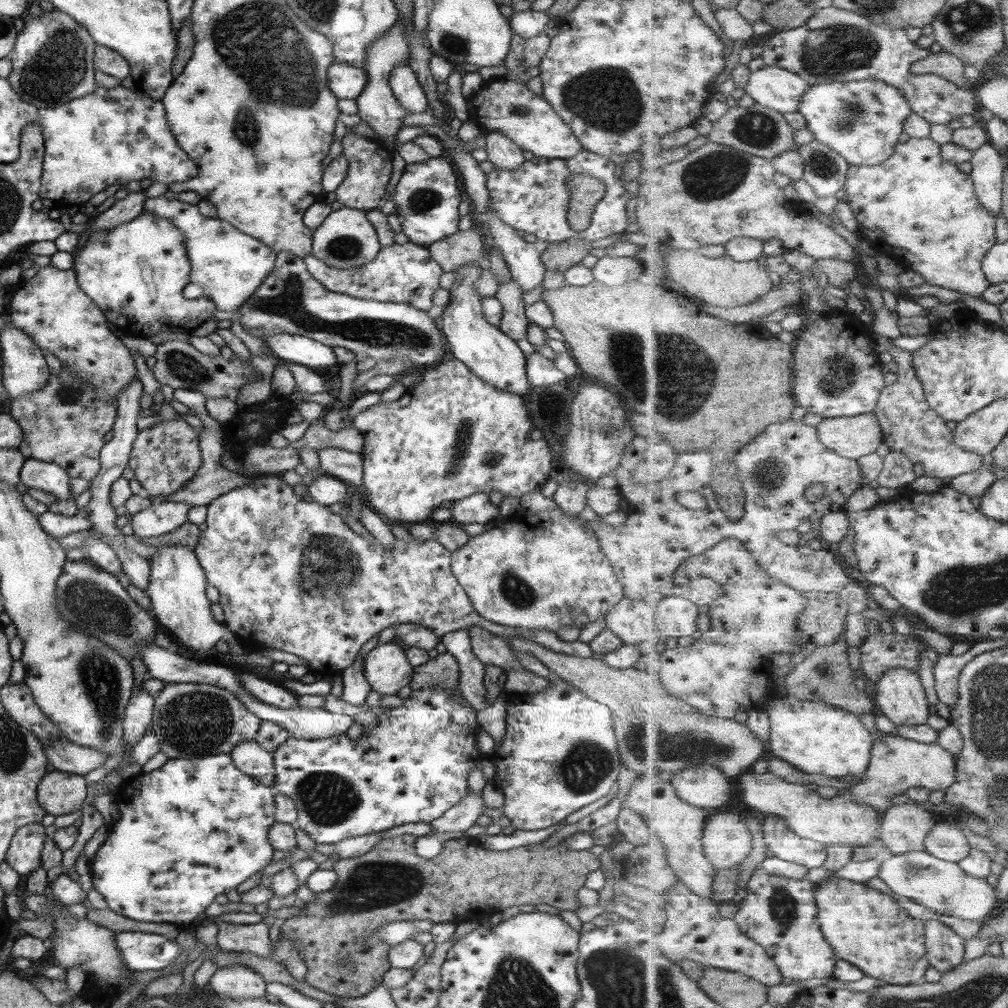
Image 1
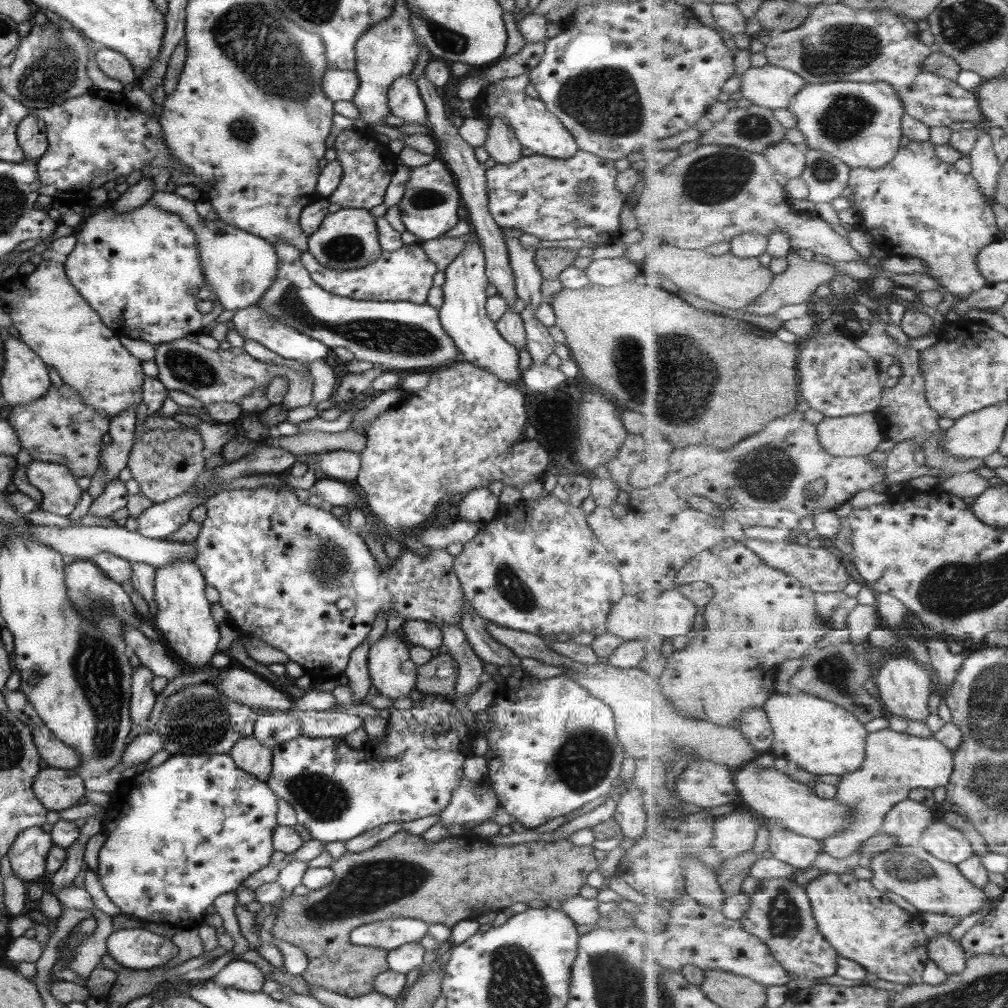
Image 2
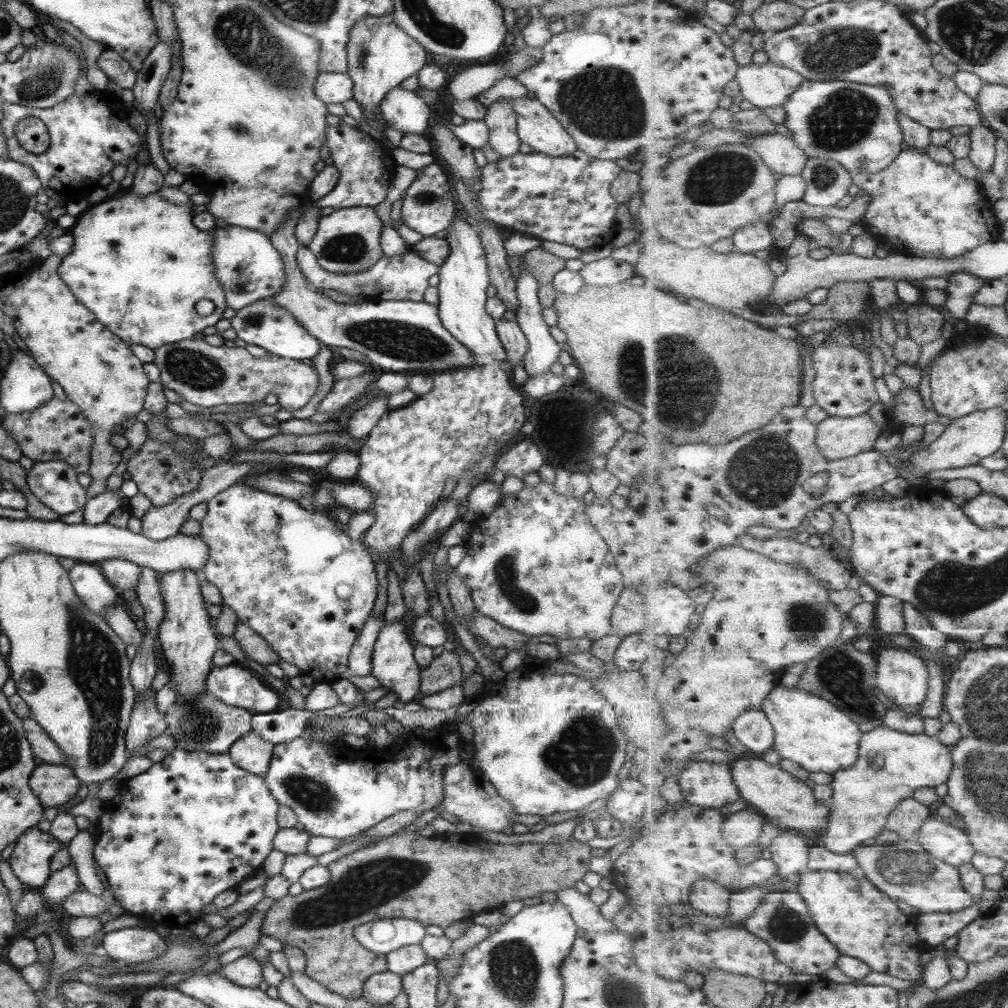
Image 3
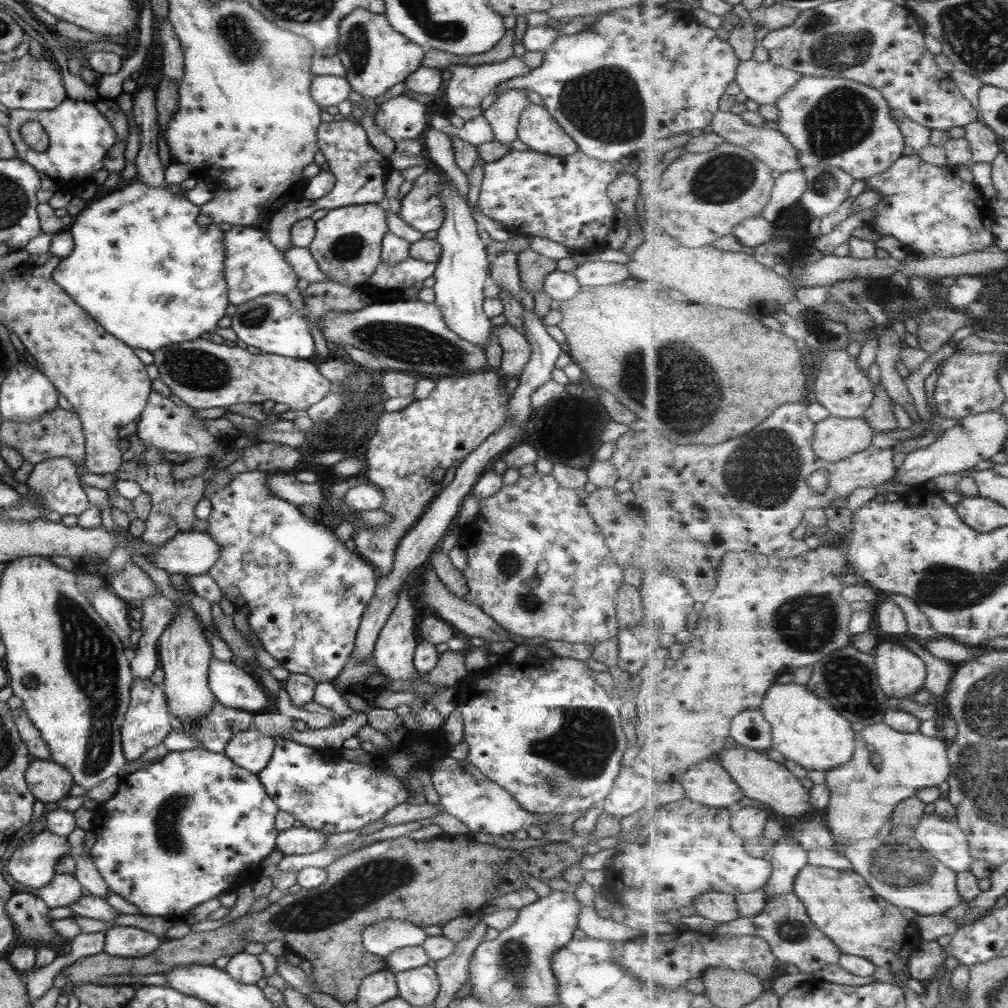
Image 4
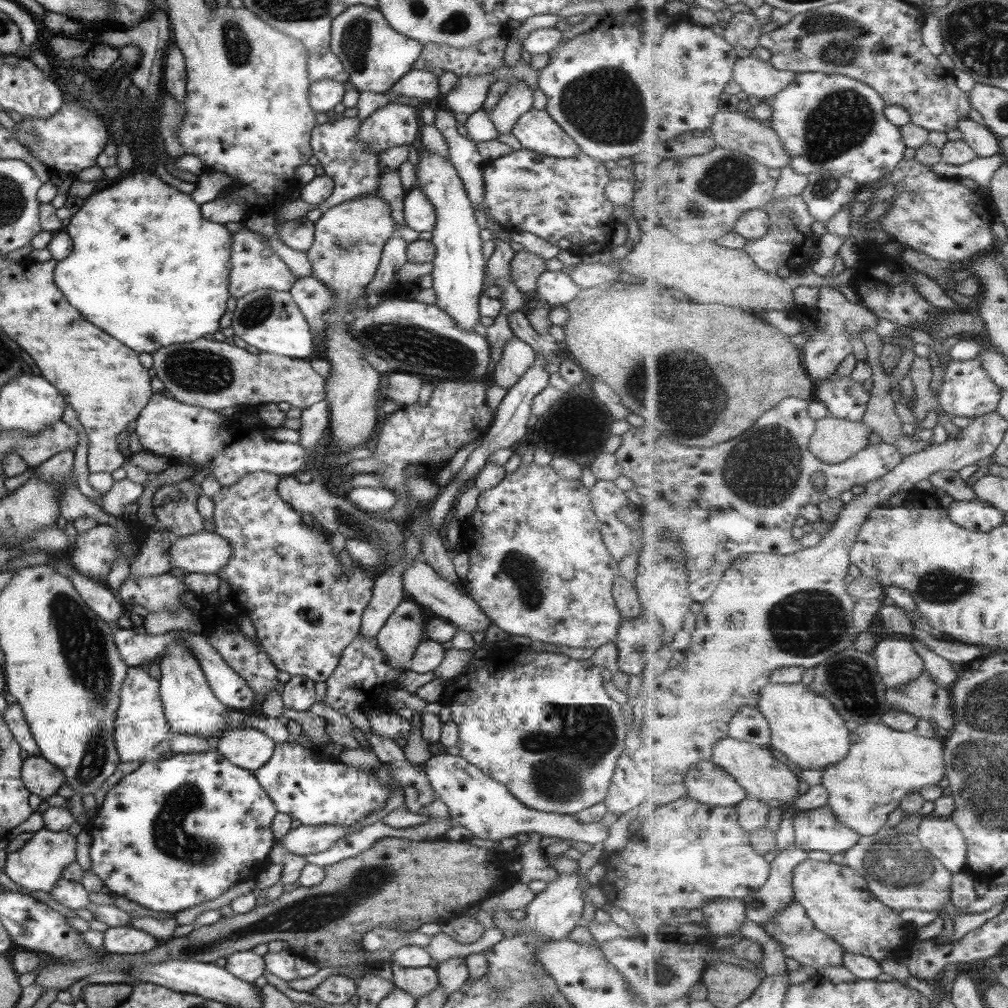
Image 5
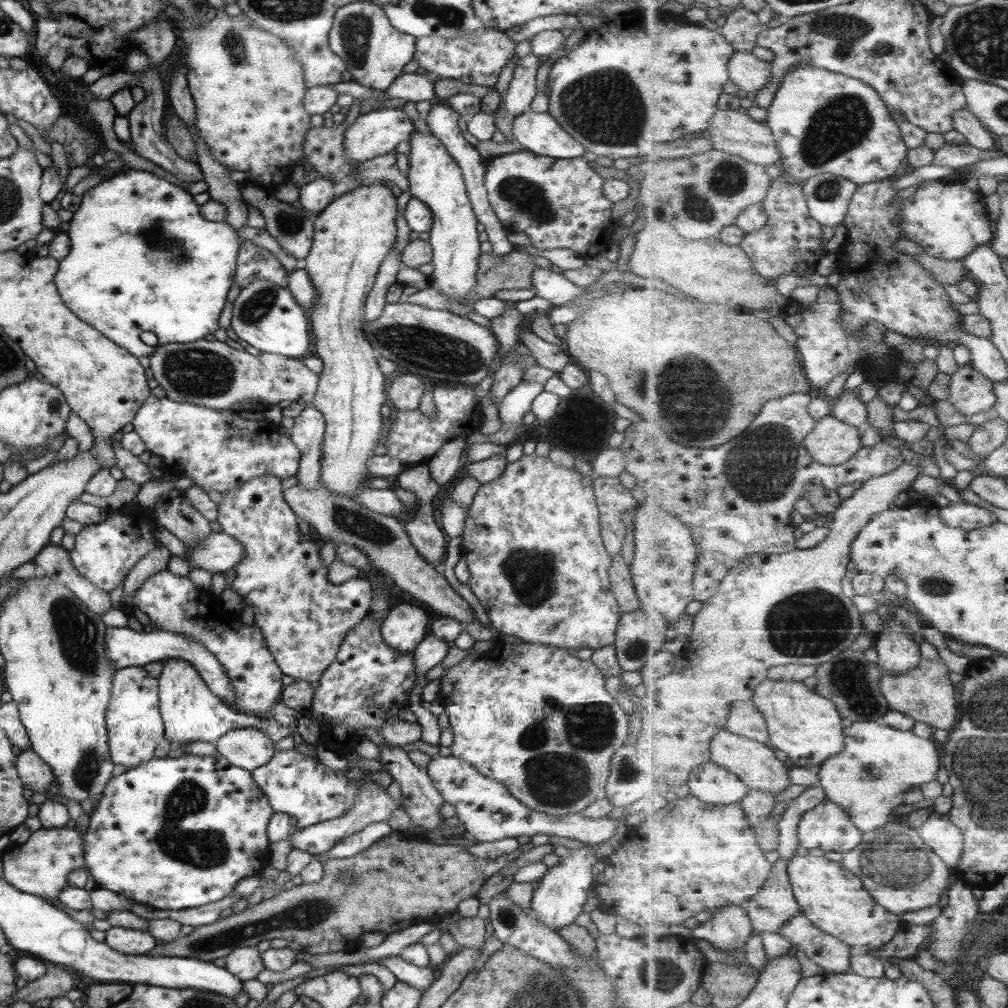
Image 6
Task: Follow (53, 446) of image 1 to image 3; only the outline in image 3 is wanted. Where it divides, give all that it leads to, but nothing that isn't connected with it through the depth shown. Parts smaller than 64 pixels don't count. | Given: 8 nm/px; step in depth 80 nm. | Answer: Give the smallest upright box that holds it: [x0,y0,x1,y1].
[1,397,93,474]

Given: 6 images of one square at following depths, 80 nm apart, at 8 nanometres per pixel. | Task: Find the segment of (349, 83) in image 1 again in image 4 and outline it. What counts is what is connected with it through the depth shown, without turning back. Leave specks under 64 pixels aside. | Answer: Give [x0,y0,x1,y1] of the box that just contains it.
[309,75,352,109]

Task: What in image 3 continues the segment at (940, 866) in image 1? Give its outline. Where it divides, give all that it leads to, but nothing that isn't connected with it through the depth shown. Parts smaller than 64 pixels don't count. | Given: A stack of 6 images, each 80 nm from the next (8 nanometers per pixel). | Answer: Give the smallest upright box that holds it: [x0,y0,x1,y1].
[852,839,978,913]

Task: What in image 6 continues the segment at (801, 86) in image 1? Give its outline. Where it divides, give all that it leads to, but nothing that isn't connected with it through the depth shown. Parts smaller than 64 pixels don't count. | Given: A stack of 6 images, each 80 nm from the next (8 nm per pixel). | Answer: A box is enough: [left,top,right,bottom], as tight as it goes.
[729,51,775,94]

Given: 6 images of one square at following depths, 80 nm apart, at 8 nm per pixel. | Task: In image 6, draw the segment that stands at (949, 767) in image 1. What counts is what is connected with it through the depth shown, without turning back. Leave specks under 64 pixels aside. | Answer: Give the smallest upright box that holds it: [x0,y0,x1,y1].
[819,721,940,833]

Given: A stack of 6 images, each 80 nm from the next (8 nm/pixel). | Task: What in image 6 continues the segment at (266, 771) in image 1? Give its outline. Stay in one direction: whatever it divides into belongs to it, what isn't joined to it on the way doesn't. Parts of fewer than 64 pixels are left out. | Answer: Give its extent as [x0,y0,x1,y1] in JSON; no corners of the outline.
[215,727,274,771]

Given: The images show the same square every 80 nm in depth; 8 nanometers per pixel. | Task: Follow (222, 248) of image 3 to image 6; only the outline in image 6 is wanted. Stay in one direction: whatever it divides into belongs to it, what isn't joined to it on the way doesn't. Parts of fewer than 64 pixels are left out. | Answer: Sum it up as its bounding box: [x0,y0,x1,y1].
[234,238,287,290]

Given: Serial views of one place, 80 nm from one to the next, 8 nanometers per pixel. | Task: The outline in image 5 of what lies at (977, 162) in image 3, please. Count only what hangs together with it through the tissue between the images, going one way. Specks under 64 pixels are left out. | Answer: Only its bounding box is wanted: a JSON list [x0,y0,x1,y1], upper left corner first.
[958,118,1001,157]

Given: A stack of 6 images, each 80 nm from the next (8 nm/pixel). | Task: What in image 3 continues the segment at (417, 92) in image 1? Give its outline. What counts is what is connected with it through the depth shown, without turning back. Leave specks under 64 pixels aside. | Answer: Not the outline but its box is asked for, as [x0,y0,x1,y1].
[377,85,431,135]

